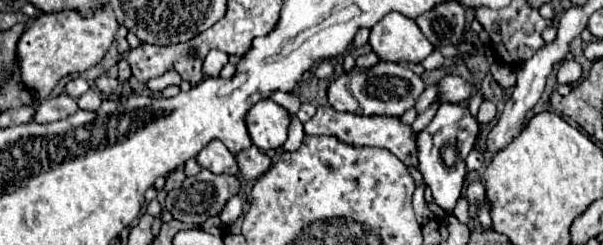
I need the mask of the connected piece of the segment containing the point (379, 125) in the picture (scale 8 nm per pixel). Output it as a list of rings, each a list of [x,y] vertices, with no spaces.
[[[318,107],[316,115],[304,123],[304,131],[306,131],[306,135],[332,135],[332,137],[340,139],[342,143],[354,145],[354,147],[364,147],[364,145],[384,147],[384,149],[392,151],[402,163],[418,165],[418,159],[414,153],[416,133],[412,131],[410,125],[404,125],[396,117],[364,117],[364,115],[340,113],[340,111],[334,111],[332,107]]]

